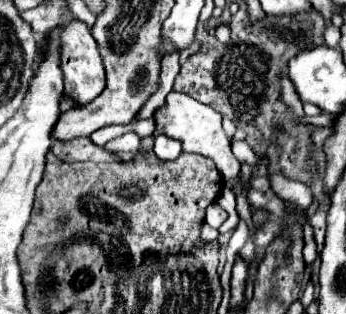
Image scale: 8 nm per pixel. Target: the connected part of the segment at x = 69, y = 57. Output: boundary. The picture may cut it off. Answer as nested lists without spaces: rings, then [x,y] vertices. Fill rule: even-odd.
[[[80,20],[70,22],[64,32],[60,34],[62,42],[62,72],[64,72],[64,86],[66,86],[66,96],[76,100],[76,106],[84,106],[92,102],[104,88],[106,76],[104,76],[104,66],[102,66],[102,56],[98,52],[98,44],[88,32],[86,24]]]

